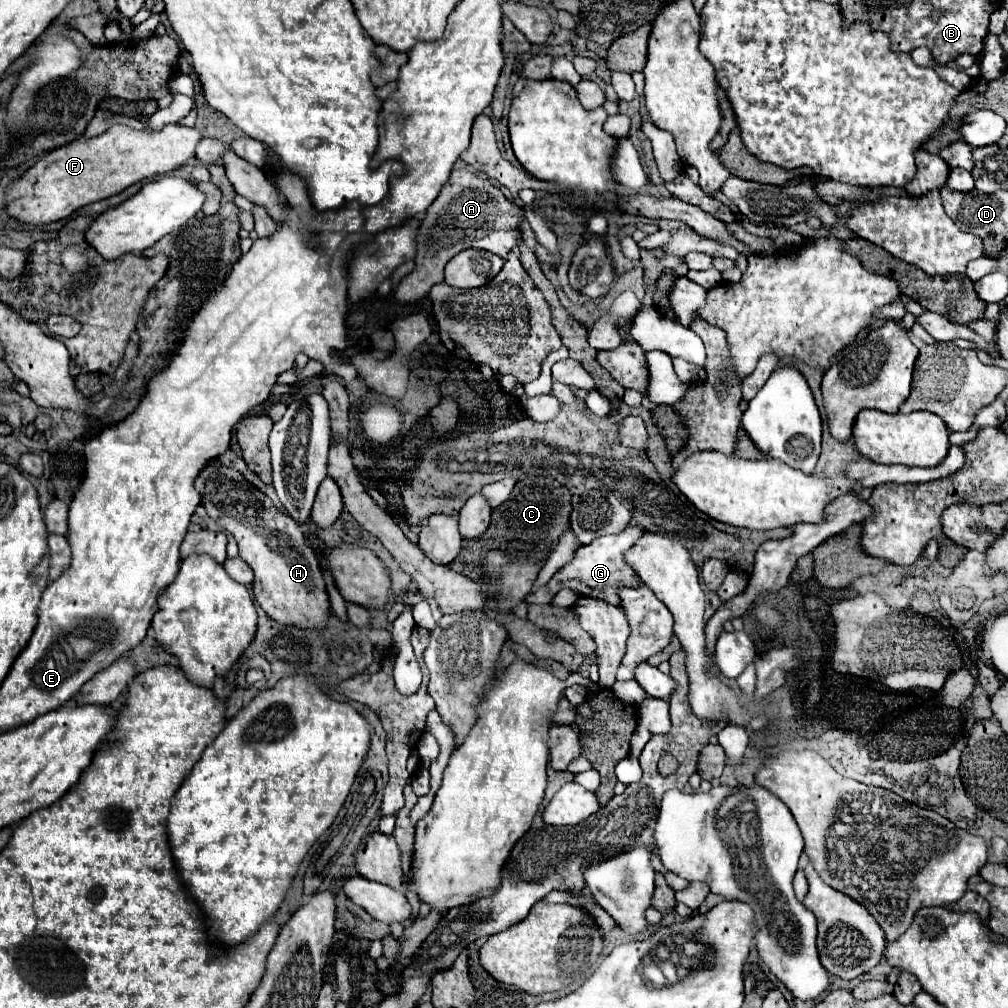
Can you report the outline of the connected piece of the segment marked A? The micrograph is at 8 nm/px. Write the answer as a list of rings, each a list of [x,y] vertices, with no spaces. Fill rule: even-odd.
[[[453,170],[449,180],[443,184],[435,202],[427,208],[419,230],[419,250],[415,256],[415,270],[407,274],[395,288],[395,298],[403,302],[417,302],[429,294],[429,290],[443,282],[445,264],[465,248],[483,248],[501,258],[519,240],[521,220],[513,212],[511,200],[505,198],[501,188],[489,178],[481,178],[469,170]]]

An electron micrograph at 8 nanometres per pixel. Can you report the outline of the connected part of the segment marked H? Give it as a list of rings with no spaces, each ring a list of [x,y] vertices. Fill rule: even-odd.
[[[219,460],[207,462],[195,478],[195,490],[201,494],[201,504],[209,518],[235,536],[239,556],[253,568],[253,594],[259,606],[273,620],[279,620],[279,624],[323,628],[329,612],[329,598],[319,562],[307,544],[301,524],[279,512],[273,500],[255,488],[239,470],[223,466]]]

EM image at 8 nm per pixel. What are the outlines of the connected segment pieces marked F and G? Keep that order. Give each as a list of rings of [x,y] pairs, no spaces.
[[[165,124],[161,130],[135,130],[111,126],[97,138],[77,138],[71,144],[47,152],[19,180],[7,188],[7,210],[13,218],[27,224],[49,224],[69,218],[75,210],[111,198],[131,184],[173,172],[195,158],[195,148],[203,140],[199,128]]]
[[[629,526],[627,530],[619,532],[619,534],[613,534],[613,536],[601,536],[601,538],[595,538],[591,544],[587,546],[581,546],[577,552],[575,552],[575,558],[565,564],[551,580],[549,580],[549,590],[553,594],[557,594],[563,586],[565,588],[571,588],[575,592],[579,592],[581,596],[589,596],[589,598],[599,598],[607,604],[613,604],[613,606],[621,606],[621,600],[619,600],[619,588],[621,586],[629,586],[629,588],[637,588],[641,584],[637,572],[633,572],[633,568],[627,564],[625,560],[625,550],[629,550],[641,536],[645,534],[645,528],[643,526]]]

